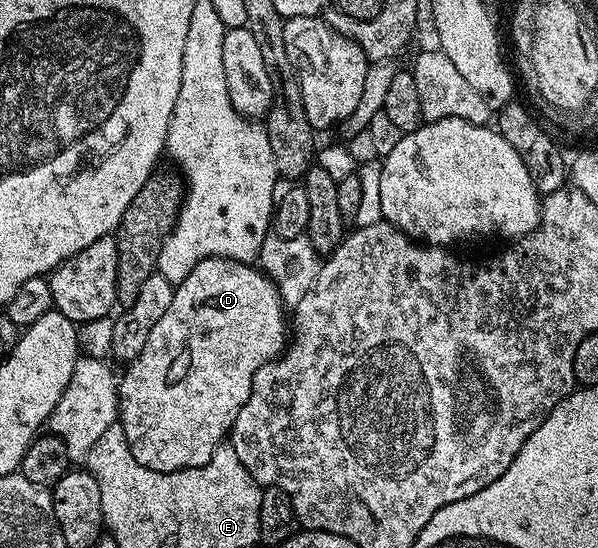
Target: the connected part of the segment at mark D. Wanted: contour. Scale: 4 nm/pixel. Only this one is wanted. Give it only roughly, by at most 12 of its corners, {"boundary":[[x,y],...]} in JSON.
{"boundary":[[199,260],[122,373],[158,472],[205,466],[288,313],[251,264]]}

